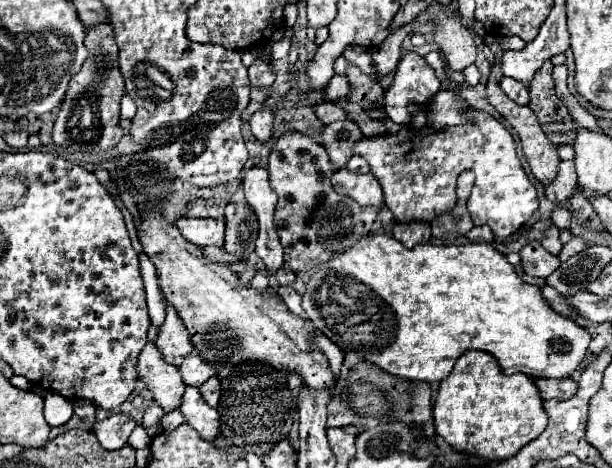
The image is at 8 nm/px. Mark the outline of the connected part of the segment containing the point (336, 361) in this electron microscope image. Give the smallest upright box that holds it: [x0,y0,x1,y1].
[316,336,344,376]

